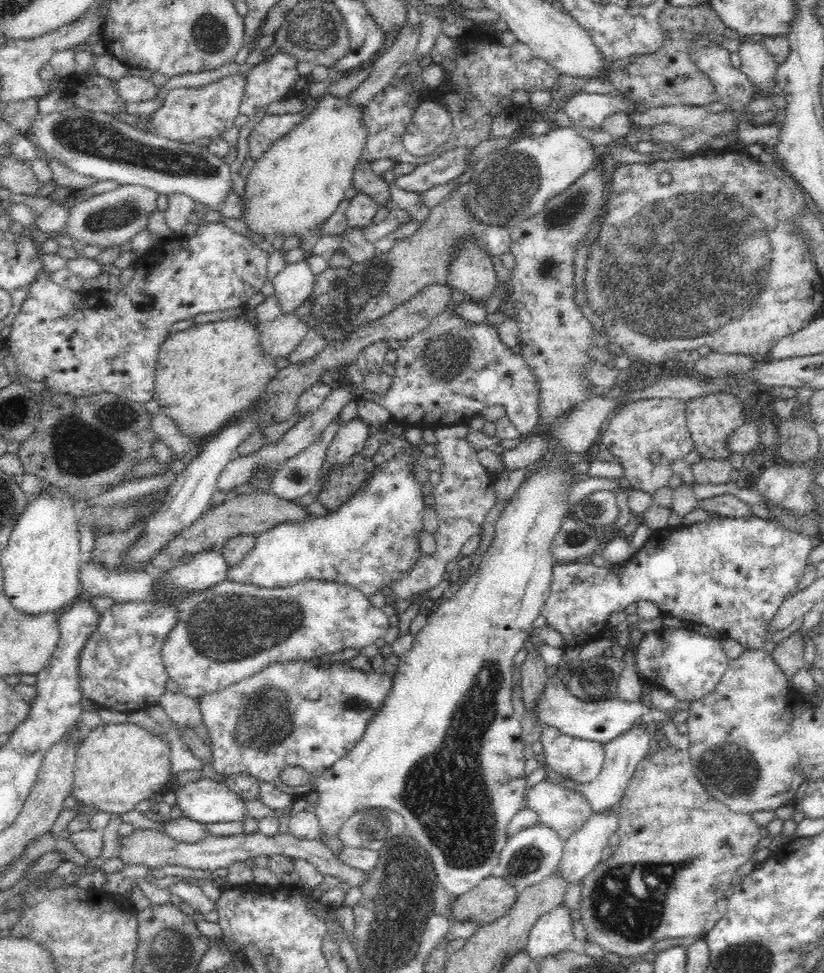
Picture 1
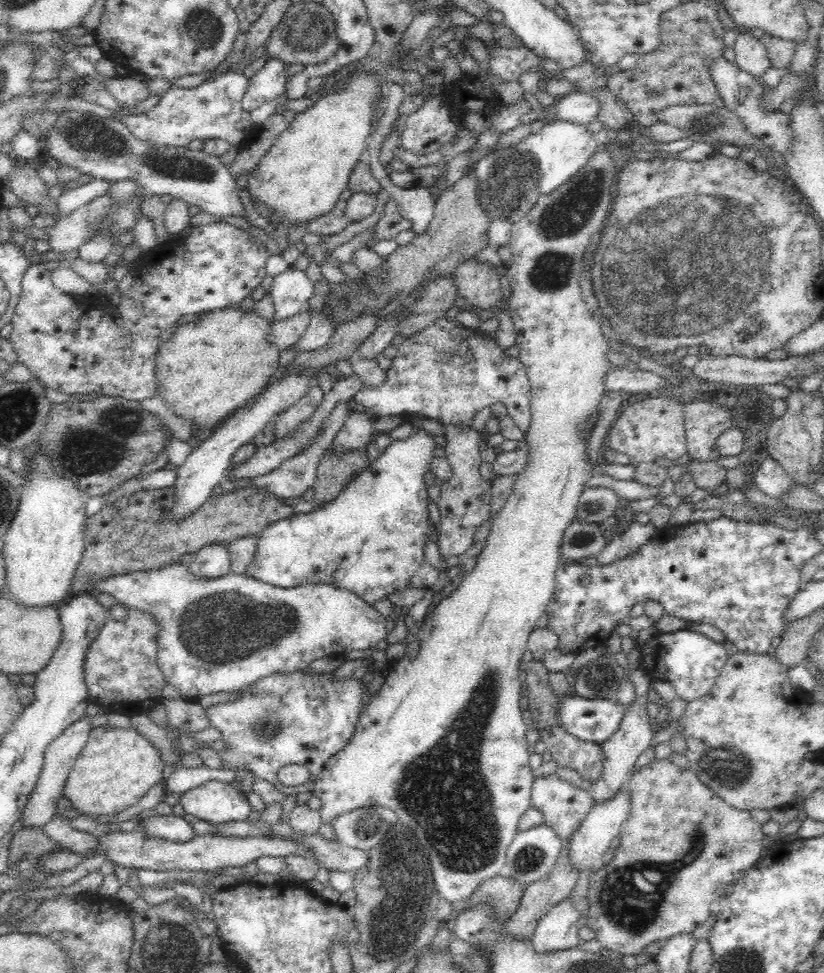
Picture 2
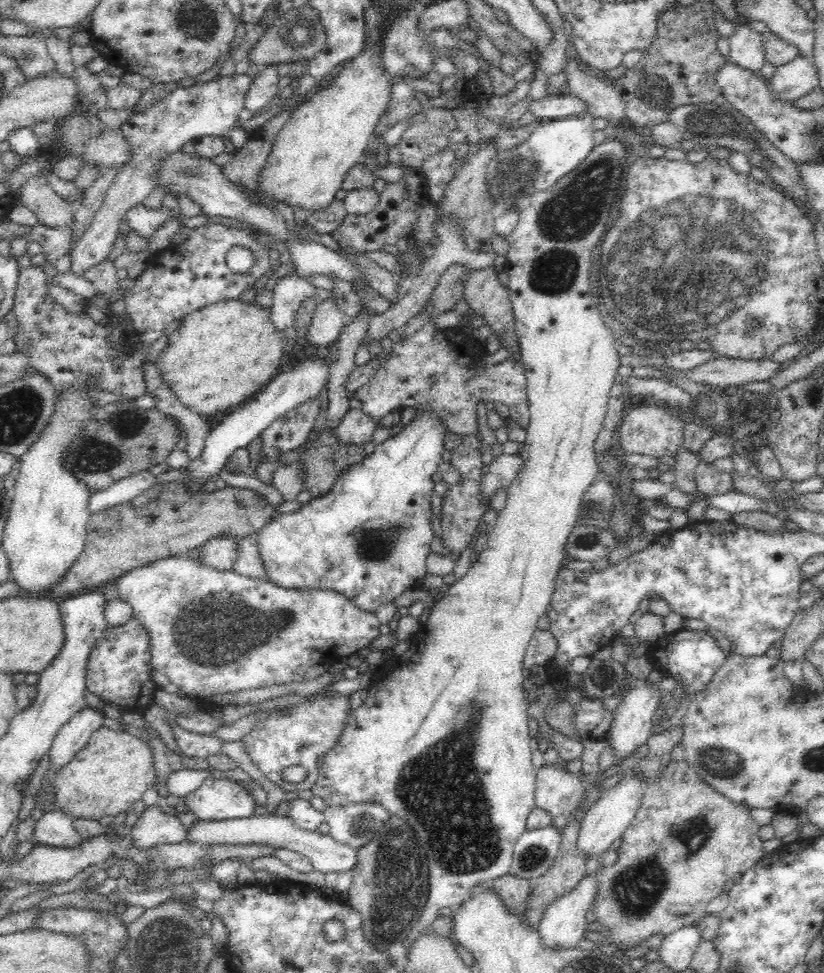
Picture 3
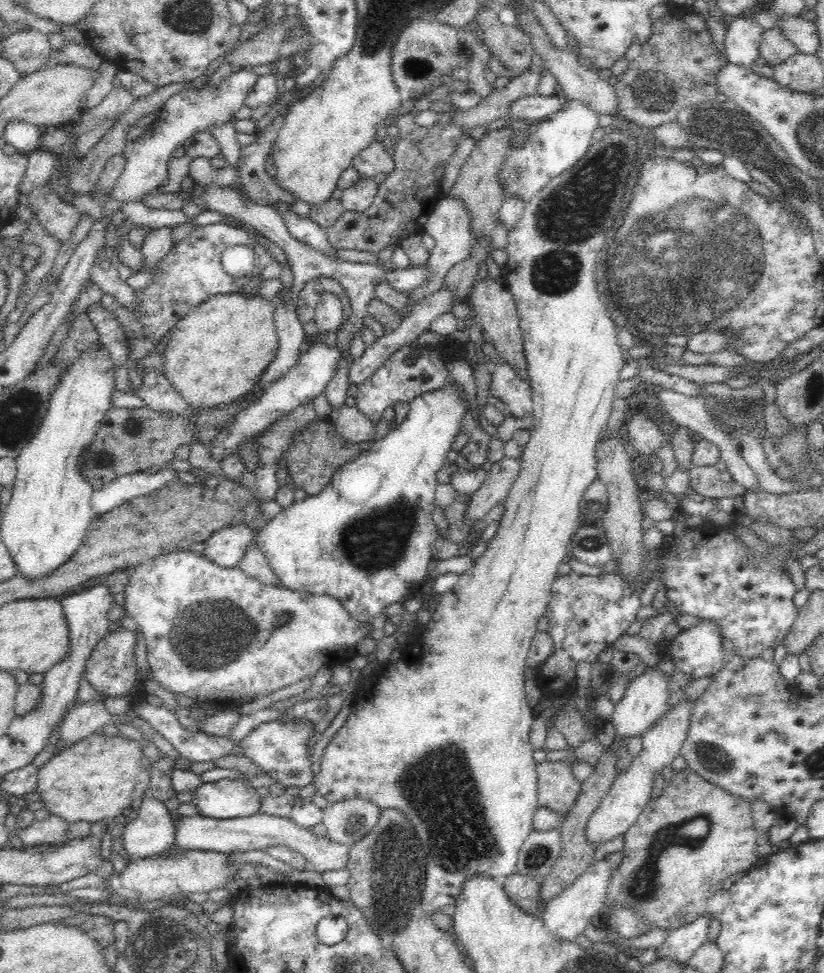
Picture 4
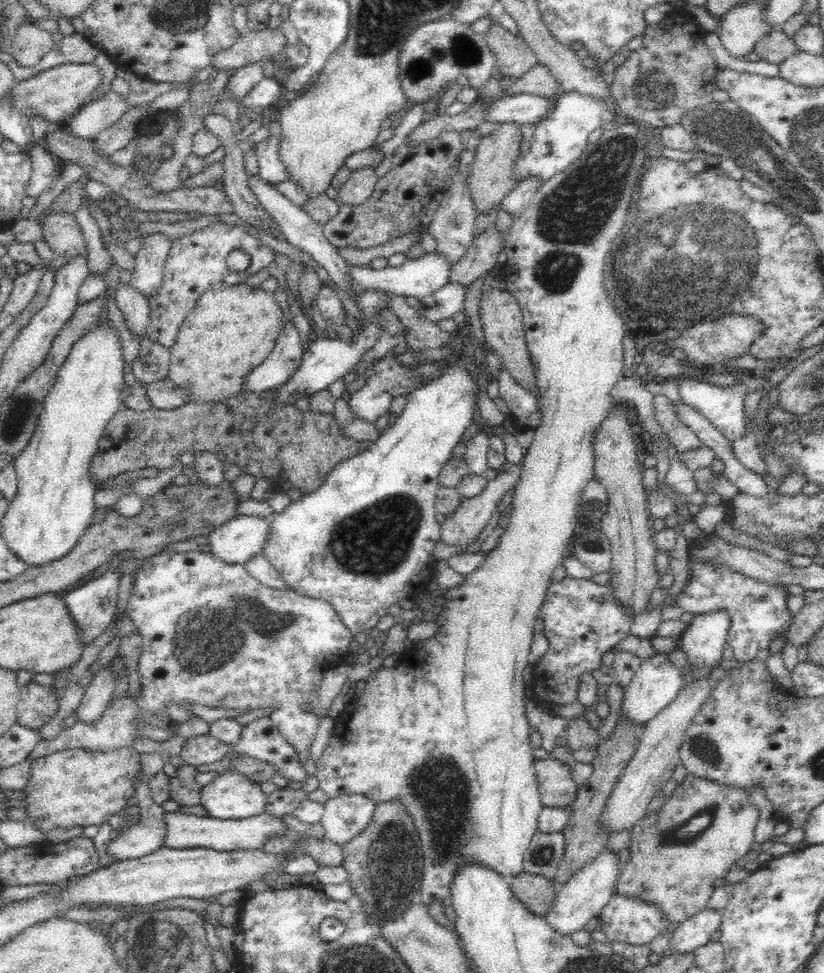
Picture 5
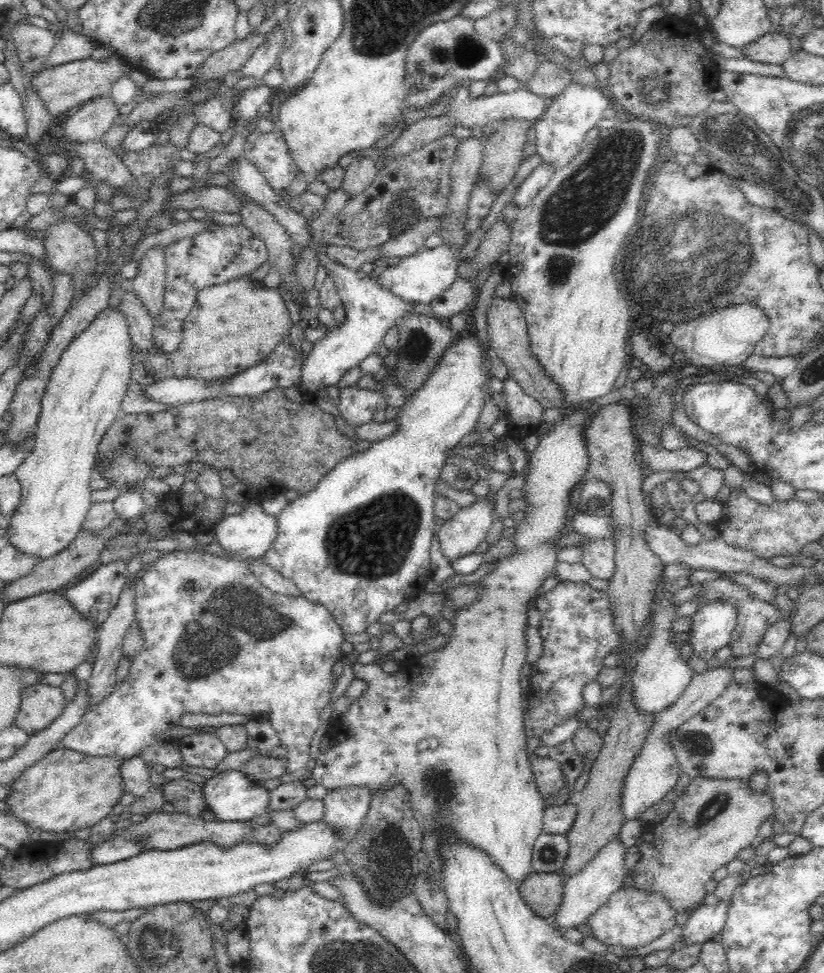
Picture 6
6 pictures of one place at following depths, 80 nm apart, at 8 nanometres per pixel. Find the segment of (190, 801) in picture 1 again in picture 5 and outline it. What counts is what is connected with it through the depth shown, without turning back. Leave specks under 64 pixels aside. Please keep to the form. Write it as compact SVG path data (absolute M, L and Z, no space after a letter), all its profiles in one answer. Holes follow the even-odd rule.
M236 770L222 771L201 787L201 805L208 810L210 817L220 820L240 820L256 816L266 810L266 801L267 795L263 793L260 783Z

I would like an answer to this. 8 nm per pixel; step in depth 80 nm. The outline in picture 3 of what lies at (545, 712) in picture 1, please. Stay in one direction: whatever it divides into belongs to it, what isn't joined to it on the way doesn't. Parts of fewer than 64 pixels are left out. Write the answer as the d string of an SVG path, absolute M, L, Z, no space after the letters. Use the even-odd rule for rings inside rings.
M582 699L575 707L577 733L584 739L605 739L613 722L613 712L602 707L600 699Z

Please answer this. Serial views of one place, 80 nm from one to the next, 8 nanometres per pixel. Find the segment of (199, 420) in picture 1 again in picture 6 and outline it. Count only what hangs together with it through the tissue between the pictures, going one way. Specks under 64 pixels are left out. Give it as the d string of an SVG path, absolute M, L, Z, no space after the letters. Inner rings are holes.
M250 276L204 286L185 318L178 350L169 353L171 374L202 380L230 378L262 362L288 338L292 326L290 311L278 287L268 288Z

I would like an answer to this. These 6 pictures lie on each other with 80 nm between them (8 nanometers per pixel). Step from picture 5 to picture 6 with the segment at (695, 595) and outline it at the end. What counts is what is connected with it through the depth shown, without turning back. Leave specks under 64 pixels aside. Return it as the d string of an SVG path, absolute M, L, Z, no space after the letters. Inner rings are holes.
M714 580L714 582L704 583L702 594L696 597L696 599L699 605L717 599L724 599L724 601L728 601L736 607L736 611L738 611L738 624L736 624L736 630L732 634L732 642L730 642L729 646L734 656L738 658L742 656L750 657L755 654L768 626L772 626L775 622L782 620L780 610L776 610L768 602L762 602L762 600L753 597L746 586L740 586L740 584L732 582L732 580Z

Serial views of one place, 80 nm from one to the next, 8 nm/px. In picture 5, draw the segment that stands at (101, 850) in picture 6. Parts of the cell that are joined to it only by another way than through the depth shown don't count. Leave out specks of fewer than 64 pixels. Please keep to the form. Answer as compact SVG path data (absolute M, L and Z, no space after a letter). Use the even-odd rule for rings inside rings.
M138 772L136 780L134 780L133 796L138 799L137 808L139 814L130 823L130 826L121 830L115 839L109 841L108 847L105 849L102 862L111 862L113 860L128 860L131 858L140 858L146 854L151 854L159 850L164 842L164 834L166 834L166 823L164 823L164 810L162 805L158 805L152 801L152 790L149 788L149 776L144 772Z

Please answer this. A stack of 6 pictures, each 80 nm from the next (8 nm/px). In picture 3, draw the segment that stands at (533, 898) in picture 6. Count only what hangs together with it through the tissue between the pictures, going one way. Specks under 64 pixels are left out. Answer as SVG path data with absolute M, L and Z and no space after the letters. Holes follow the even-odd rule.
M508 873L500 877L491 889L502 899L508 911L522 915L527 907L532 883L529 879Z

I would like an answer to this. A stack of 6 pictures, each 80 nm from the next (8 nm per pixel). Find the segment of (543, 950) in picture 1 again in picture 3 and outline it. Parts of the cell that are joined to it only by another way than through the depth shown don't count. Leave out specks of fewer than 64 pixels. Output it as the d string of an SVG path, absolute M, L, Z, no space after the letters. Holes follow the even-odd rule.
M598 869L593 873L584 874L578 881L576 888L568 891L564 896L556 898L546 912L543 914L542 920L537 926L539 935L541 936L541 944L543 946L555 947L558 949L578 947L578 943L584 937L587 931L586 913L592 910L595 904L595 894L599 890Z

